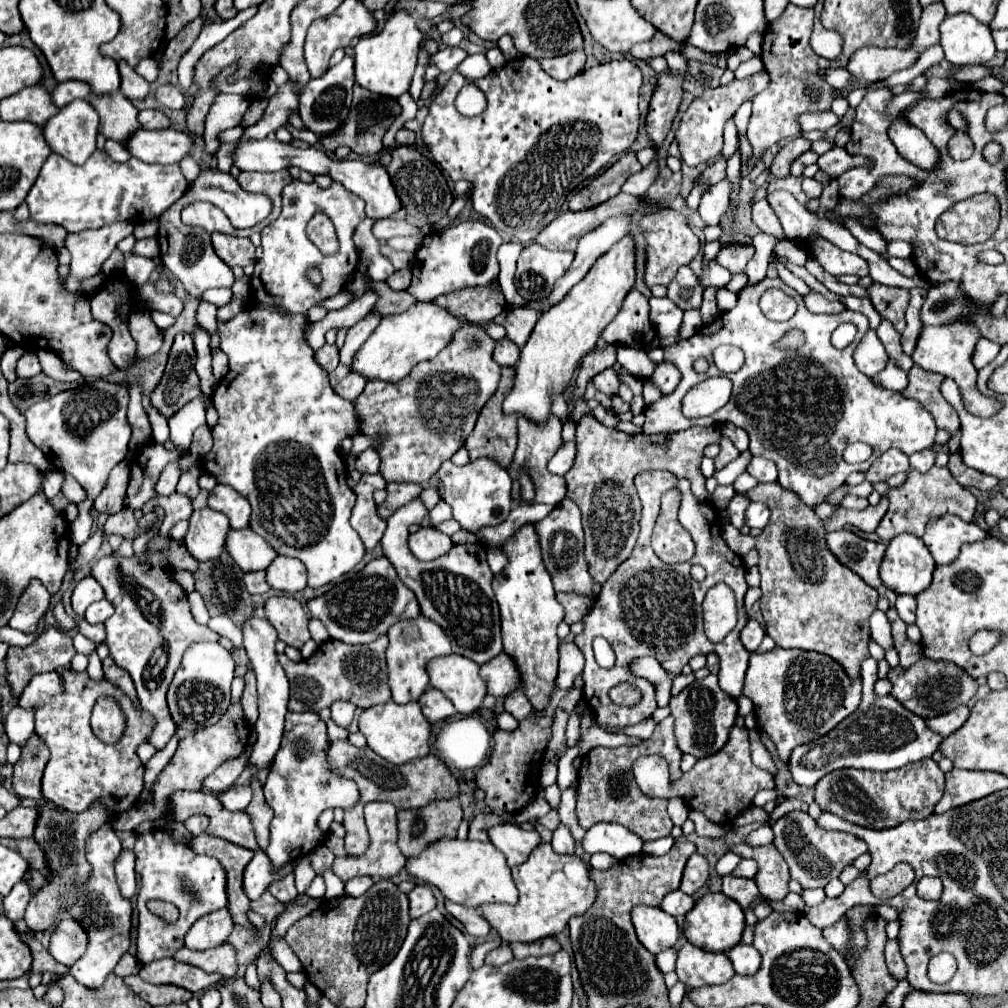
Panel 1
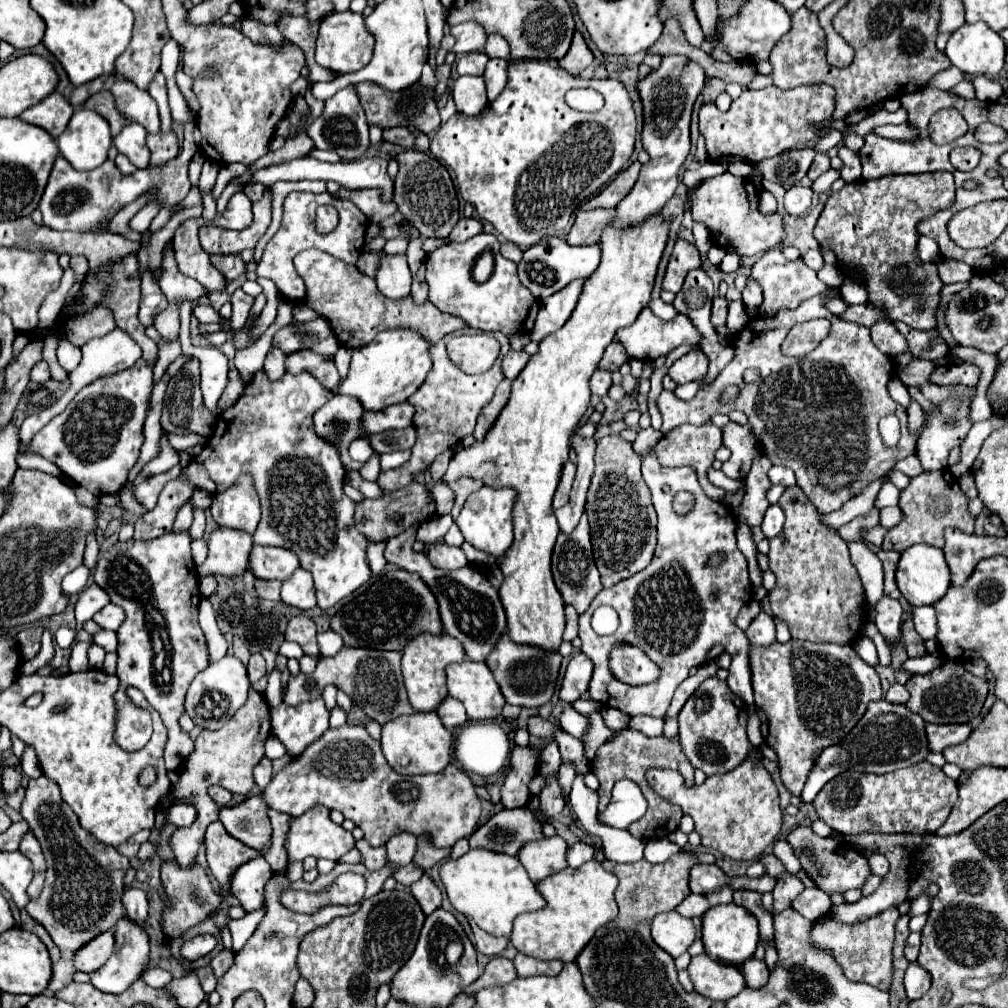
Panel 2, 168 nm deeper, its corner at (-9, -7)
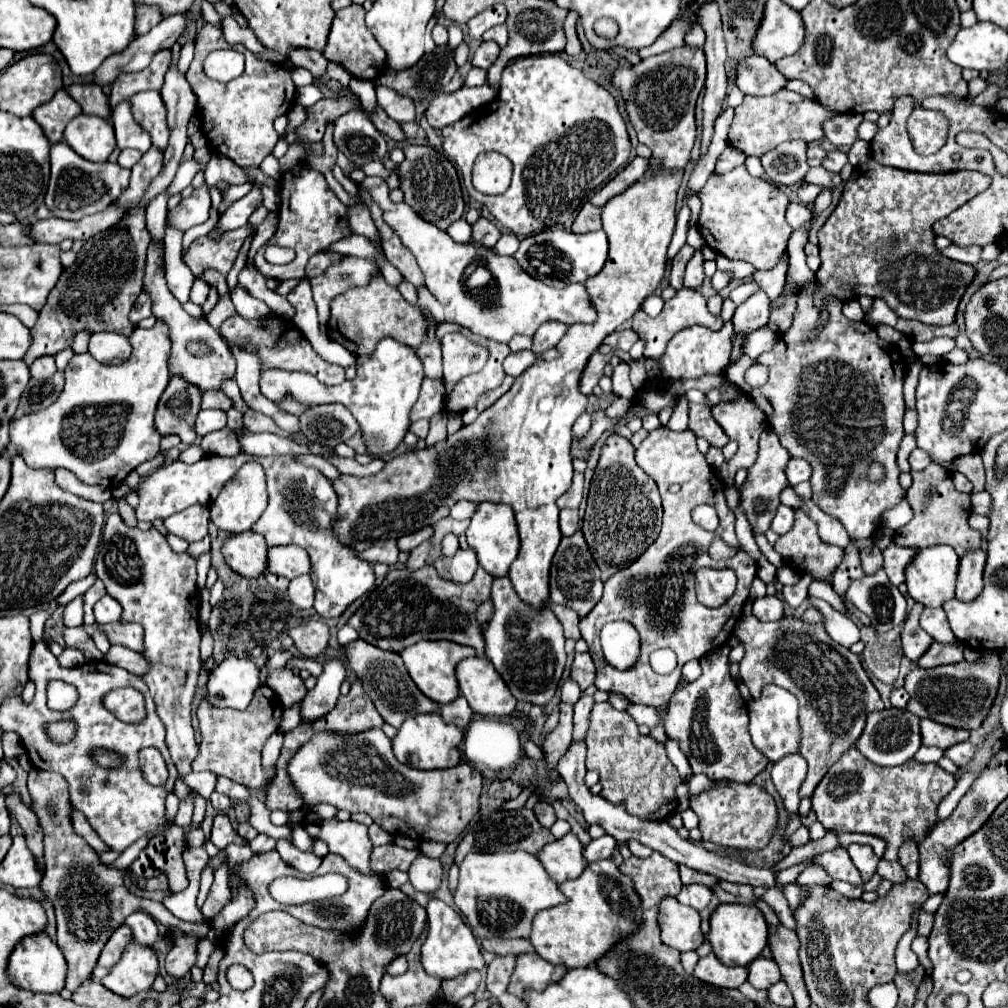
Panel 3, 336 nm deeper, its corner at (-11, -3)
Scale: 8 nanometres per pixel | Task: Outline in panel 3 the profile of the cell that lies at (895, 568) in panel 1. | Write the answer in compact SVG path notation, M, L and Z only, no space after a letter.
M939 544L939 546L927 546L917 550L917 554L911 560L911 566L907 566L905 570L905 584L909 588L909 596L915 602L921 602L931 608L943 606L945 600L951 600L955 596L957 566L959 566L959 556L951 546Z

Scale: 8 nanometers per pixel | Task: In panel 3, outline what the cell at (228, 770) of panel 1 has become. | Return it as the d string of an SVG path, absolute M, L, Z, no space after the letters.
M213 792L213 794L211 794L211 804L213 804L213 808L215 808L215 810L225 812L225 810L231 806L231 798L229 798L229 796L225 796L225 794Z

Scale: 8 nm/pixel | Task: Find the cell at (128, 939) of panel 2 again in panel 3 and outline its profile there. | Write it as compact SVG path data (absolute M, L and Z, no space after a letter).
M131 940L121 960L109 970L105 978L101 978L101 984L111 992L129 998L141 990L151 988L157 974L155 950Z

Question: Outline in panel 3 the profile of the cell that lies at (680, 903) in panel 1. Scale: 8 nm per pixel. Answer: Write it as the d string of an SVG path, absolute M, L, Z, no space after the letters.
M691 884L691 886L683 886L683 890L679 892L677 900L685 906L691 906L695 908L697 912L701 912L709 900L711 900L711 890L707 890L705 886L699 886L699 884Z

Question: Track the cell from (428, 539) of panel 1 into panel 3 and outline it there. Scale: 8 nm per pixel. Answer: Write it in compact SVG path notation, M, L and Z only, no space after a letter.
M459 548L457 554L451 558L447 558L447 556L437 558L433 566L439 572L439 576L445 576L447 580L455 580L457 584L467 584L471 580L471 576L475 574L477 556L471 548L467 548L467 550Z

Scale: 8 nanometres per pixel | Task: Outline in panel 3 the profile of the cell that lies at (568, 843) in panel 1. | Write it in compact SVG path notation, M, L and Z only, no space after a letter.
M605 834L605 836L597 838L597 840L591 840L591 842L583 848L583 858L585 858L587 862L595 862L595 860L603 860L603 858L611 858L615 846L617 846L615 838L609 836L609 834Z

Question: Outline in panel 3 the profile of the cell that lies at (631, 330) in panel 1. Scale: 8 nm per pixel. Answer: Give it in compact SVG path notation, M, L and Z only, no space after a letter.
M683 288L683 290L679 290L671 300L665 302L665 308L663 308L663 312L661 312L659 316L651 318L651 316L647 316L643 310L635 312L635 316L631 318L631 328L633 328L633 330L637 332L637 336L645 342L645 352L643 352L643 356L645 356L645 358L659 360L659 358L665 354L669 340L671 340L679 330L689 328L689 326L695 326L695 324L705 326L705 328L709 328L709 330L719 330L719 328L723 326L723 320L721 320L721 324L719 324L719 320L721 320L719 316L715 316L715 314L709 312L707 300L703 298L701 292Z

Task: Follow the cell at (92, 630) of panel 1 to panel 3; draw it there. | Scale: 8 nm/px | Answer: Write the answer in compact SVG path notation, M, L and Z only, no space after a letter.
M77 596L65 606L65 626L69 628L83 626L83 598L81 596Z

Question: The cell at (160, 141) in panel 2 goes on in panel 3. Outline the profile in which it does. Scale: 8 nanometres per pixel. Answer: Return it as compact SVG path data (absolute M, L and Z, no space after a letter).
M151 146L131 168L133 174L129 188L117 200L117 204L131 208L131 216L127 216L123 224L117 224L115 228L109 228L107 232L101 232L99 236L87 240L75 264L61 274L59 284L51 290L47 304L39 312L35 328L31 330L31 346L23 358L25 366L31 366L31 362L35 362L39 356L55 356L57 352L69 348L75 334L83 328L91 332L111 330L131 336L135 324L129 320L129 312L143 288L145 252L151 242L151 236L145 232L145 210L139 212L135 204L139 202L139 196L143 196L143 188L147 188L147 184L157 176L161 166L163 152L159 152L157 146Z

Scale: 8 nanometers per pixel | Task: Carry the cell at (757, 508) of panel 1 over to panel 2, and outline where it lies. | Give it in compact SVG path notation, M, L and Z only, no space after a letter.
M769 506L767 512L765 512L765 518L763 518L763 534L767 538L775 538L781 530L783 530L783 522L785 522L785 514L779 506Z

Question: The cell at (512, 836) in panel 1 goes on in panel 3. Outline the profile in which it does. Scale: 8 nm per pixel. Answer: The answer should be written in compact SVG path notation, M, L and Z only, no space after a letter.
M565 834L563 838L545 844L539 854L537 860L543 864L545 872L551 876L551 880L555 880L557 884L577 878L583 872L583 866L587 866L587 862L581 856L581 842L575 838L575 834Z

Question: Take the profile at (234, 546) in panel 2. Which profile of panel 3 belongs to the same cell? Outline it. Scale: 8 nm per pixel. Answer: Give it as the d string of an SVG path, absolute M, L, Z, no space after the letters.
M253 530L231 534L223 542L221 554L227 566L245 578L255 578L267 568L267 544Z

